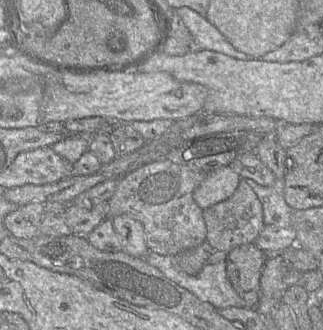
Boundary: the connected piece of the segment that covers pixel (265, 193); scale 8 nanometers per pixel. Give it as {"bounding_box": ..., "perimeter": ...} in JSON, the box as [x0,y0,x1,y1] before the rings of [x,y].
{"bounding_box":[243,178,292,227],"perimeter":[[[243,178],[257,195],[263,207],[265,225],[291,227],[292,209],[284,198],[284,178],[277,178],[271,186],[261,186],[250,178]]]}

